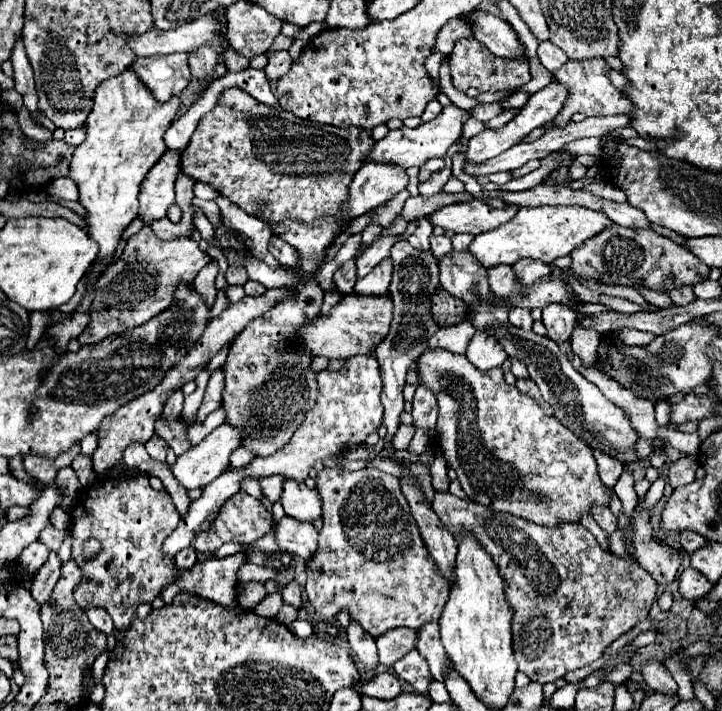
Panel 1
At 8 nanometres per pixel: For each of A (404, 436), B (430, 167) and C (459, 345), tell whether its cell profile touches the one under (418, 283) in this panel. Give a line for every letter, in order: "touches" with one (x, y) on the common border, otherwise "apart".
A: touches (393, 436)
B: apart
C: touches (429, 337)

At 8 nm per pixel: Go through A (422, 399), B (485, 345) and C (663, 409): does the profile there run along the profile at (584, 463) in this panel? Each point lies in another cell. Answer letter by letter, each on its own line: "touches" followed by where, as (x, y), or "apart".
A: touches (436, 401)
B: touches (477, 367)
C: apart

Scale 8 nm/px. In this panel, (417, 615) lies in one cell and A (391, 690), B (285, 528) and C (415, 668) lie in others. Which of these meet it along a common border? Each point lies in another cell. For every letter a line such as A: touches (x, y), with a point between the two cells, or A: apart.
A: apart
B: touches (317, 543)
C: apart

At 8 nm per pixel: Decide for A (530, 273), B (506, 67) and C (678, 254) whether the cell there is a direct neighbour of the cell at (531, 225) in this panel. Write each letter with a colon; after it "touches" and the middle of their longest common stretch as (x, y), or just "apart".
A: touches (532, 258)
B: apart
C: touches (590, 238)

